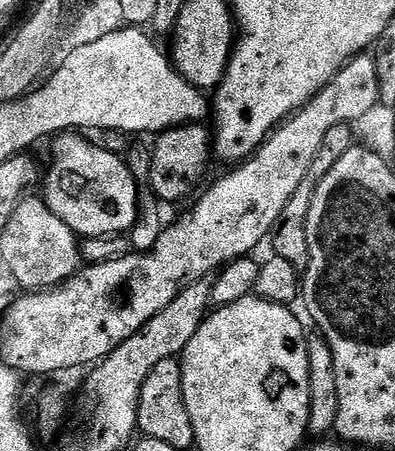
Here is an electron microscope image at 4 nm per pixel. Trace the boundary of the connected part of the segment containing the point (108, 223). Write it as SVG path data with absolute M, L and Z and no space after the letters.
M61 133L55 136L51 144L52 155L56 160L49 165L42 179L42 200L50 213L66 223L77 237L84 239L103 239L105 237L120 237L132 230L137 212L136 179L132 176L133 168L124 164L112 151L104 147L95 147L87 143L80 133Z

